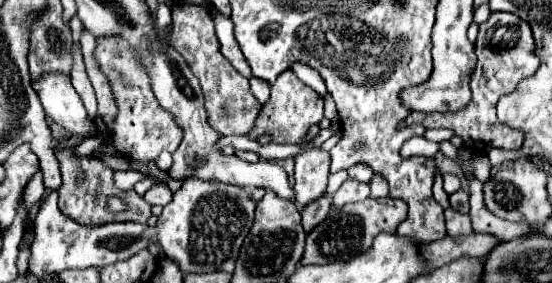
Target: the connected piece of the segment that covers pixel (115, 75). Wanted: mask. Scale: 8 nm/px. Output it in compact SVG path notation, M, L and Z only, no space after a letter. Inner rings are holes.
M97 39L95 57L99 61L101 71L105 71L111 83L119 107L115 119L115 133L113 133L113 143L117 151L129 157L131 161L139 161L139 163L155 161L161 151L174 153L181 143L181 129L175 125L173 116L163 111L161 105L157 103L149 85L149 77L145 77L145 71L141 71L129 43L121 43L119 39Z

